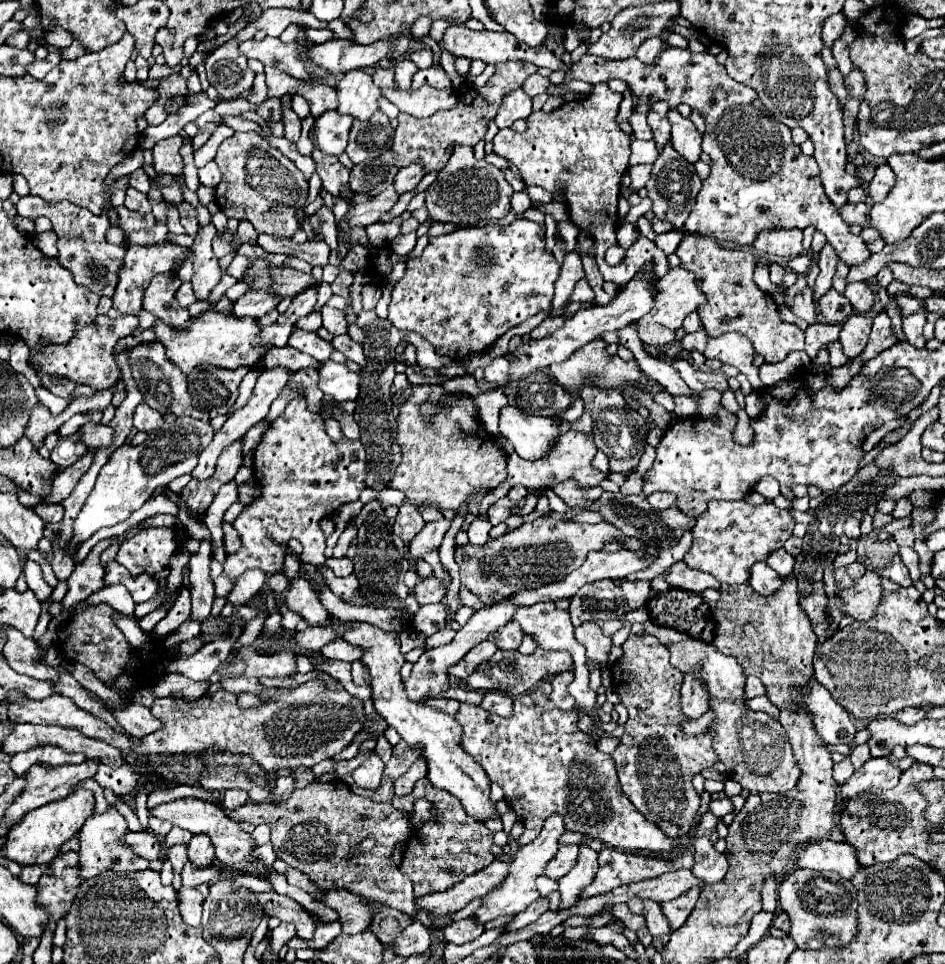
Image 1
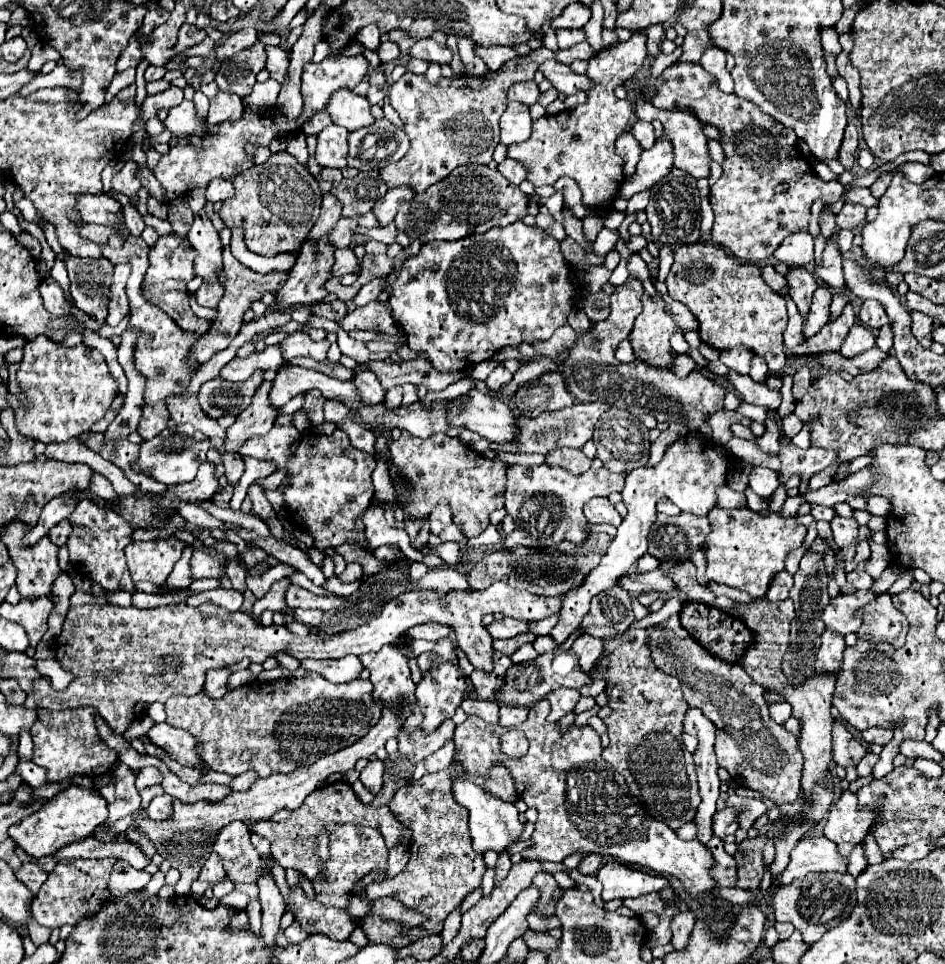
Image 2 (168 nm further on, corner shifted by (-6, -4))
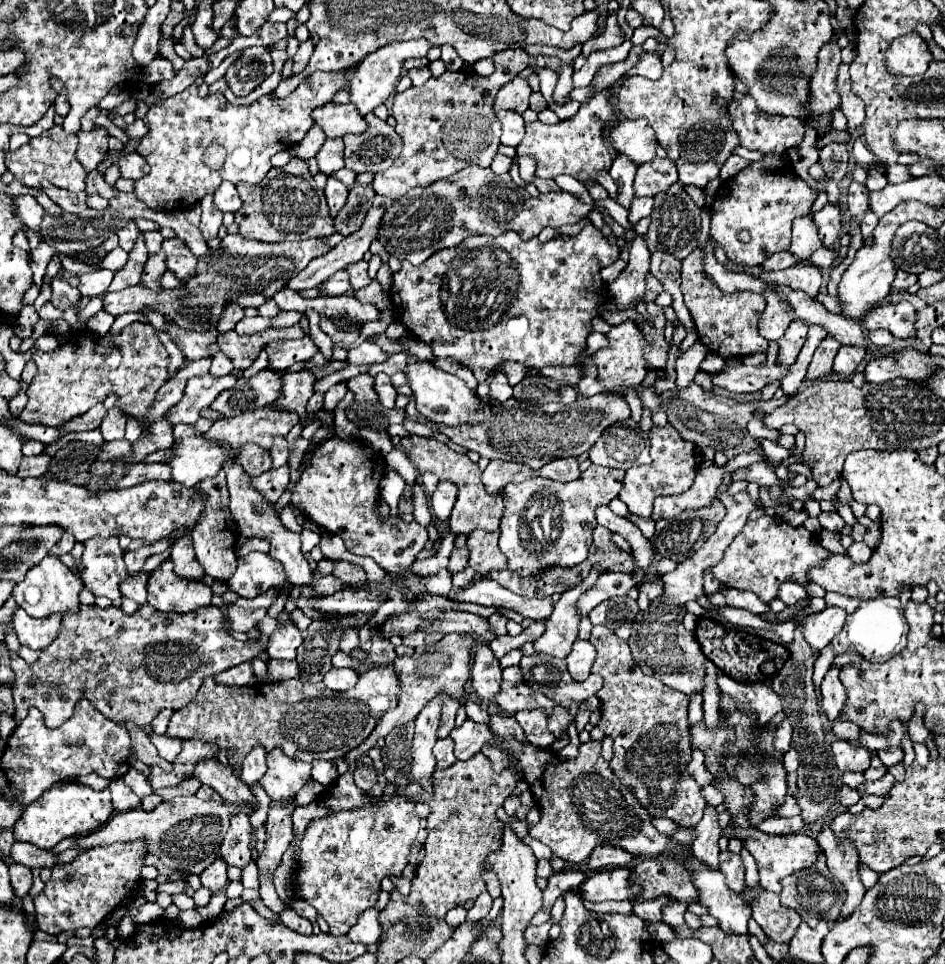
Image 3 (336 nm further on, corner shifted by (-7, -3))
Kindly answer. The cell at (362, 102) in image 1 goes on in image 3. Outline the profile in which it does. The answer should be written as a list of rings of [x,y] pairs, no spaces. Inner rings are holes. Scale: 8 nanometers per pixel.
[[[327,104],[313,110],[311,116],[327,138],[339,138],[345,134],[363,134],[367,130],[367,122],[351,104],[343,106]]]

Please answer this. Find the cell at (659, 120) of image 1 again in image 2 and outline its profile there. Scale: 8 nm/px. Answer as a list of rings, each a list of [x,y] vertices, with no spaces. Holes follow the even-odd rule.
[[[662,133],[662,137],[656,139],[652,149],[642,151],[634,177],[626,179],[620,187],[620,197],[630,199],[634,193],[650,189],[672,169],[672,163],[674,163],[674,157],[672,157],[672,147],[670,147],[670,137]]]

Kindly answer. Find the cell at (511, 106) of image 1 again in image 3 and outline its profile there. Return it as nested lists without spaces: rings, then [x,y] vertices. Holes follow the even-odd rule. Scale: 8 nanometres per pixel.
[[[501,110],[497,114],[497,118],[499,118],[501,130],[503,130],[501,144],[517,146],[523,140],[523,136],[525,136],[525,122],[523,122],[521,114],[519,112],[505,112],[505,110]]]

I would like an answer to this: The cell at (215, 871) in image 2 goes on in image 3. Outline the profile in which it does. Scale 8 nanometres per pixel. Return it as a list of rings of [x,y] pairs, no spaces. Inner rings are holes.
[[[217,858],[209,868],[205,868],[199,874],[199,880],[201,880],[201,886],[211,890],[213,894],[223,890],[227,886],[227,882],[229,882],[227,880],[227,864],[221,858]]]

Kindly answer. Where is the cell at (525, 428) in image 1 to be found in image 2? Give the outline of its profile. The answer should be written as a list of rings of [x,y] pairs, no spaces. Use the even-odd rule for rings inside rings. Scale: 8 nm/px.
[[[478,389],[470,391],[470,397],[472,401],[462,411],[456,407],[450,409],[450,425],[464,425],[466,429],[494,443],[510,443],[510,439],[518,435],[518,423],[514,417],[516,413],[508,403],[494,399]]]

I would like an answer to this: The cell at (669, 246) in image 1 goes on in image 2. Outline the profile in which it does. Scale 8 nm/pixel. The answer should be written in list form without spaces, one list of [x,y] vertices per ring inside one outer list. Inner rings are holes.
[[[660,247],[660,260],[659,268],[658,268],[658,281],[665,281],[674,260],[674,249],[672,247]]]

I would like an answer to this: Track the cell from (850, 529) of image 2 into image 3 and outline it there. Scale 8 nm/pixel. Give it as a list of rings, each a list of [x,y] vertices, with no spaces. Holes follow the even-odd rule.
[[[821,512],[819,522],[825,530],[831,530],[831,532],[841,532],[841,528],[845,526],[843,518],[837,512]]]

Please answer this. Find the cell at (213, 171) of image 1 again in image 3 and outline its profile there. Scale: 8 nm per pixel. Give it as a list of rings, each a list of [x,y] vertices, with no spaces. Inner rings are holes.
[[[221,182],[221,186],[215,192],[215,206],[221,212],[233,212],[233,214],[241,208],[241,198],[231,182]]]

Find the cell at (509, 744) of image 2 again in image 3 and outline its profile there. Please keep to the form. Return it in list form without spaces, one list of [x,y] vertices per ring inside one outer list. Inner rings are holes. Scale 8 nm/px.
[[[475,754],[469,760],[457,760],[445,770],[435,770],[433,782],[435,792],[431,796],[415,784],[407,786],[407,794],[411,798],[431,806],[431,814],[427,818],[429,836],[423,846],[427,854],[417,868],[411,894],[401,896],[397,890],[391,892],[391,902],[379,916],[383,932],[387,932],[395,920],[409,920],[415,928],[421,906],[427,910],[429,916],[445,918],[451,908],[463,906],[465,902],[475,900],[481,892],[487,890],[481,878],[481,872],[485,870],[483,858],[487,856],[487,852],[499,850],[499,842],[503,840],[503,824],[501,820],[497,820],[495,810],[503,806],[517,780],[511,776],[509,768],[503,774],[497,774],[483,754]]]

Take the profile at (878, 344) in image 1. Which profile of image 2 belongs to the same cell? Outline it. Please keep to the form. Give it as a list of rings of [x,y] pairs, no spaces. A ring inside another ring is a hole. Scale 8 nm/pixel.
[[[886,325],[886,327],[882,327],[882,329],[878,331],[876,345],[878,345],[882,351],[890,351],[890,349],[892,349],[892,329],[890,329],[890,325]]]

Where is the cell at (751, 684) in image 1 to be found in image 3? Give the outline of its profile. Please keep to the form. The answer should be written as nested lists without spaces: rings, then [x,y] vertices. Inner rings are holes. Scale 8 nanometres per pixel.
[[[785,718],[783,722],[781,722],[781,726],[775,730],[775,738],[773,738],[773,746],[777,748],[777,750],[781,750],[781,754],[787,754],[787,750],[789,750],[789,744],[791,744],[791,722],[789,722],[789,718]]]

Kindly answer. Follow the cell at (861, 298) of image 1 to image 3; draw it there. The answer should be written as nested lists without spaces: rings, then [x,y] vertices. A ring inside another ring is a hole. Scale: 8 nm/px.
[[[909,302],[883,304],[865,316],[861,326],[865,330],[885,328],[899,340],[915,338],[915,308]]]

